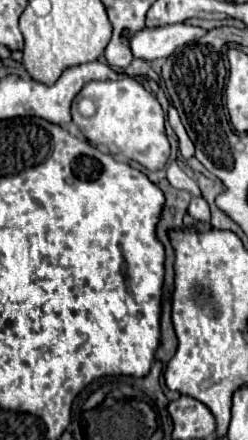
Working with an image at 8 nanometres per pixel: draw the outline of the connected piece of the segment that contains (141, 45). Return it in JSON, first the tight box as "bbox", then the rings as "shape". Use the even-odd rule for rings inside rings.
{"bbox":[131,23,205,61],"shape":[[[189,23],[141,29],[131,37],[131,51],[139,59],[153,61],[159,57],[169,57],[177,47],[183,47],[201,35],[205,35],[205,29]]]}

